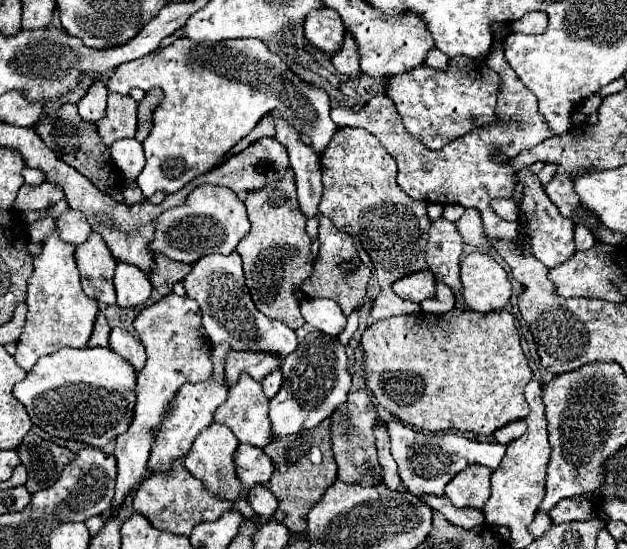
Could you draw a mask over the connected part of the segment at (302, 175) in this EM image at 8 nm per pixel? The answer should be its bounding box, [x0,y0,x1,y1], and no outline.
[271,110,321,218]

